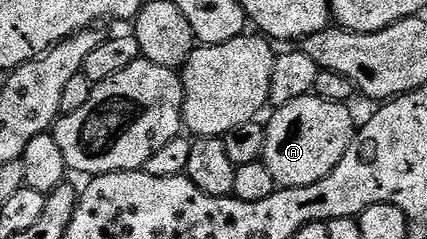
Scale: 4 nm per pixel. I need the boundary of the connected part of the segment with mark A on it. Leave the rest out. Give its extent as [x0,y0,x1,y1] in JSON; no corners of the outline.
[262,94,358,188]

